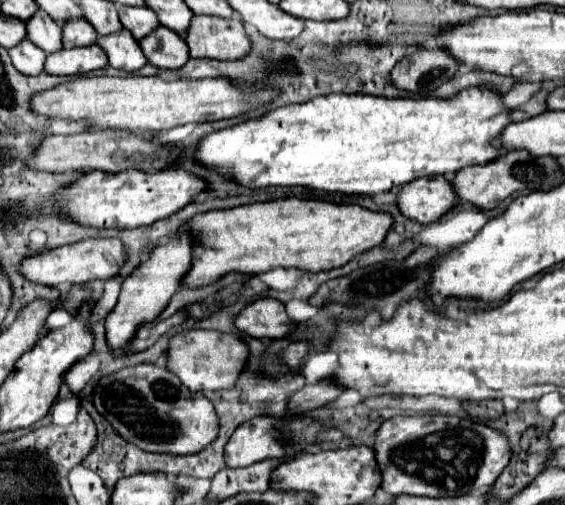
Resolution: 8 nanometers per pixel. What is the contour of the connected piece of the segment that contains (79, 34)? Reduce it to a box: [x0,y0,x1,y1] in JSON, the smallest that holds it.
[63,20,97,47]

